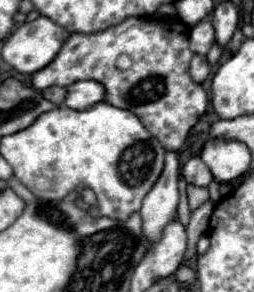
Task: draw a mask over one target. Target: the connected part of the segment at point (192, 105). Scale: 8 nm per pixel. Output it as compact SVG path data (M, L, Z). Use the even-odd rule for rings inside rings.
M127 18L117 26L111 26L103 32L95 34L73 34L57 54L57 58L33 74L31 84L35 90L45 90L49 86L69 86L77 80L95 80L103 84L105 88L105 100L107 104L113 104L115 108L131 110L141 124L161 142L161 146L169 152L181 150L185 144L191 128L197 124L197 120L207 110L207 94L203 86L195 84L189 76L189 62L193 58L193 52L189 50L189 26L183 24L181 18L165 18L165 20L153 20L153 18ZM119 56L131 58L131 68L121 70L117 66Z

